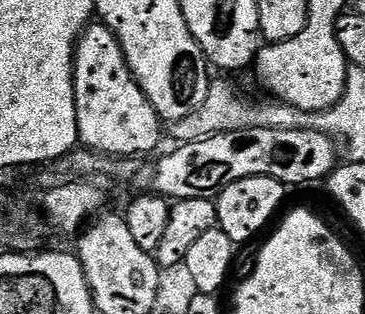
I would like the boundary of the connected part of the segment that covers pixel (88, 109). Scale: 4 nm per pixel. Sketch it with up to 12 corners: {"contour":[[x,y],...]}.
{"contour":[[90,23],[73,48],[77,140],[141,159],[161,117],[119,39]]}

